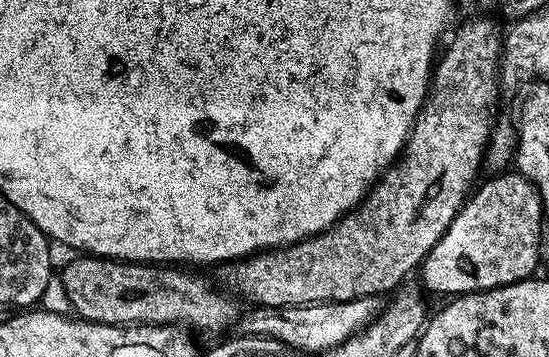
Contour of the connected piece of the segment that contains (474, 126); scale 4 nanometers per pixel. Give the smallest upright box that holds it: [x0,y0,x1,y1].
[215,19,503,307]

